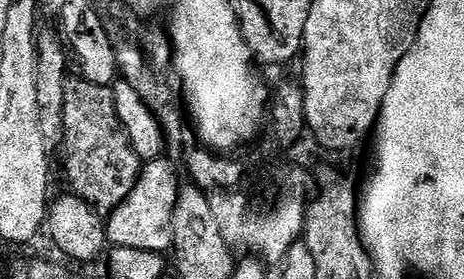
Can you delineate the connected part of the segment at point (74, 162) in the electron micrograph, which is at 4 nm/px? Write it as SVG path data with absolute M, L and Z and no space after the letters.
M75 76L65 88L65 120L63 128L63 174L71 185L70 193L80 198L100 215L110 215L133 192L139 179L141 163L121 120L117 120L117 104L113 104L111 86L93 84L88 78Z

